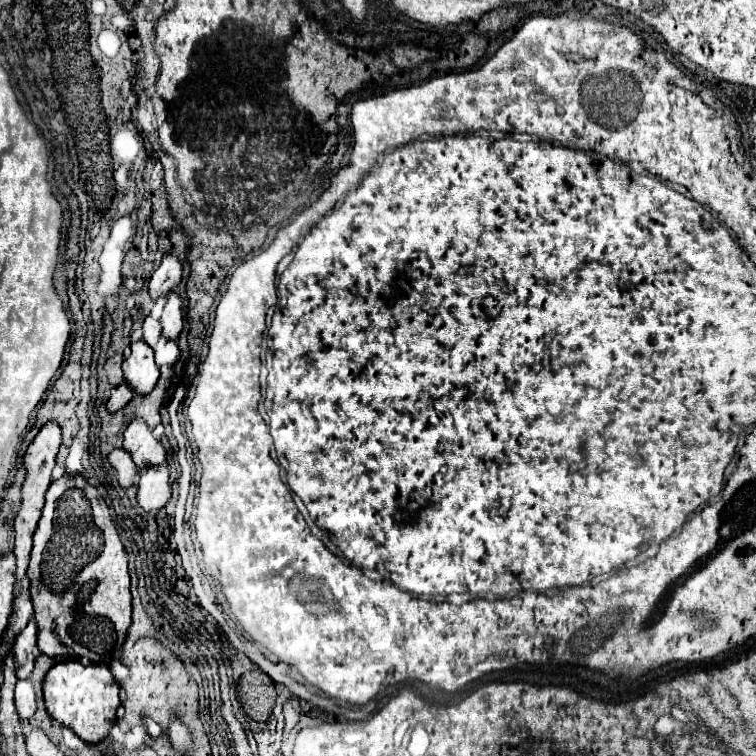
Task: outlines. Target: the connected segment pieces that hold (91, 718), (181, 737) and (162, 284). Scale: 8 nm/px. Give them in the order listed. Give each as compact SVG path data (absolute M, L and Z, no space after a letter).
M63 661L53 665L43 679L43 699L47 713L61 725L69 727L87 743L99 743L115 723L115 711L121 705L119 685L105 665Z
M177 717L169 725L169 739L171 739L173 747L177 751L181 751L181 753L185 753L185 751L191 749L191 735L189 735L187 727Z
M165 255L159 269L149 279L149 295L153 299L167 297L181 281L181 263L175 255Z

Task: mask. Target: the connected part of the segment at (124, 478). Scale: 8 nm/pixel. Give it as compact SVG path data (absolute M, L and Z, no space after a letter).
M113 449L109 455L107 455L111 467L115 469L117 473L117 479L119 479L119 485L123 489L131 487L131 479L137 475L137 467L131 459L131 455L127 455L125 449Z

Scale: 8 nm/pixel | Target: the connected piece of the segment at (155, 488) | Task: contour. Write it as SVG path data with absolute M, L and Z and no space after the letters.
M167 463L159 467L149 467L141 471L139 489L137 489L137 503L143 511L159 511L167 505L171 497L171 483L169 483L169 467Z

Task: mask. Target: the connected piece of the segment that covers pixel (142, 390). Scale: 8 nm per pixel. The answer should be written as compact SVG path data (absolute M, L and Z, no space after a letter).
M135 341L131 345L129 359L123 361L125 383L137 395L149 395L159 379L159 367L153 359L153 349L145 341Z

